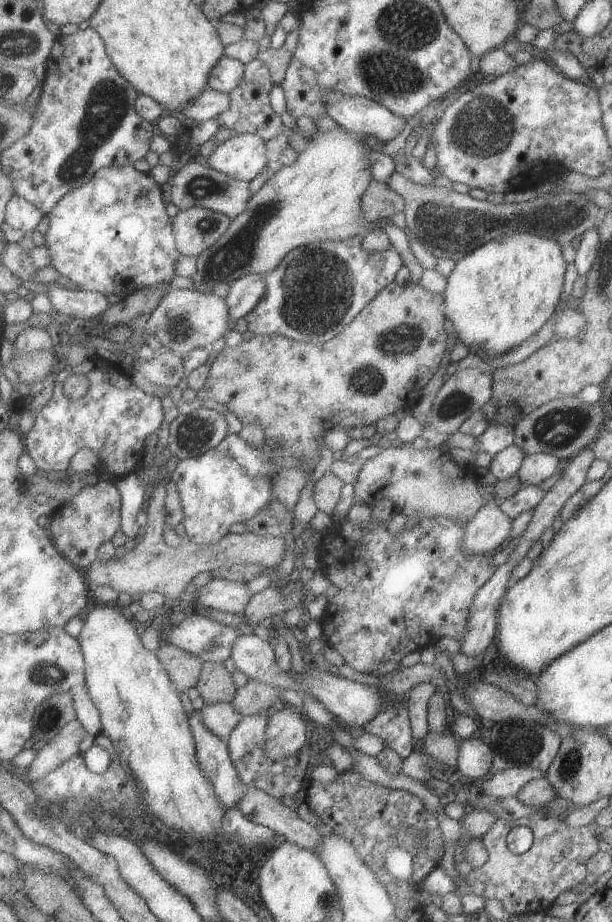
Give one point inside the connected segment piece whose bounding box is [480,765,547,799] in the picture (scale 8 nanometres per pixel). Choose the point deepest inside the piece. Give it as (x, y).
(503, 784)

